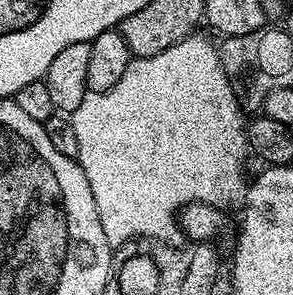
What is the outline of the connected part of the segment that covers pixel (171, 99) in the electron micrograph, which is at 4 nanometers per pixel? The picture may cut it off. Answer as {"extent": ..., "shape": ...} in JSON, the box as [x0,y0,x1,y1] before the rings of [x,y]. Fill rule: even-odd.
{"extent":[69,33,249,249],"shape":[[[199,33],[188,35],[177,45],[169,45],[169,49],[153,57],[132,58],[129,69],[125,69],[121,81],[117,81],[113,89],[105,93],[88,91],[81,105],[77,105],[77,109],[70,112],[69,118],[73,125],[73,133],[77,133],[77,149],[79,150],[77,161],[89,181],[89,189],[93,189],[93,205],[97,205],[97,217],[101,217],[101,229],[105,229],[105,237],[112,248],[119,249],[122,243],[127,243],[130,239],[175,243],[181,235],[177,216],[184,207],[191,203],[207,203],[209,206],[222,209],[235,206],[238,208],[247,198],[249,179],[248,176],[243,176],[243,158],[249,155],[245,112],[239,106],[239,98],[233,93],[233,85],[221,65],[218,46],[214,42],[211,44],[209,40],[202,39]]]}

